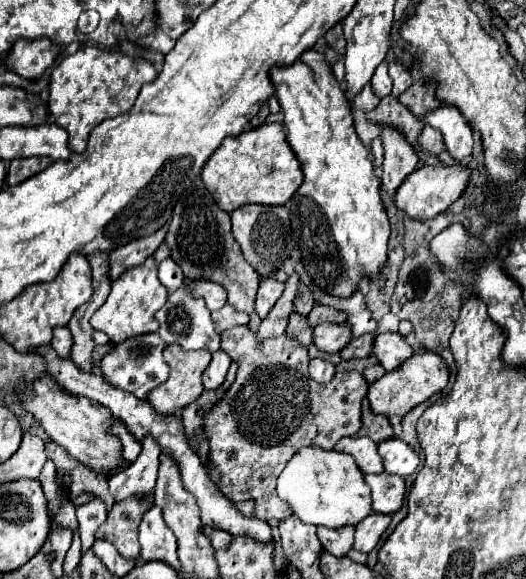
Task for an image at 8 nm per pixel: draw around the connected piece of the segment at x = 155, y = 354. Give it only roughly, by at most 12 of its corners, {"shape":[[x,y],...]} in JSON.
{"shape":[[157,333],[129,337],[101,359],[101,377],[139,399],[169,367]]}

